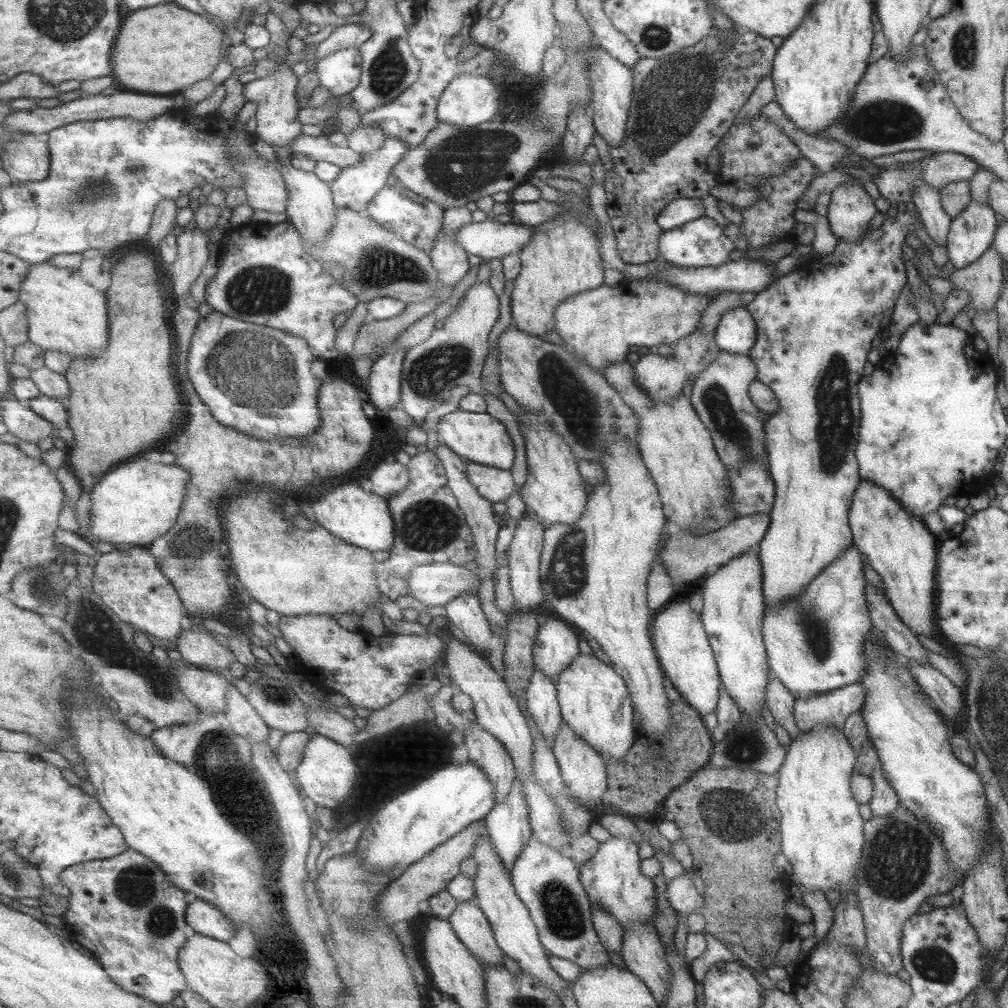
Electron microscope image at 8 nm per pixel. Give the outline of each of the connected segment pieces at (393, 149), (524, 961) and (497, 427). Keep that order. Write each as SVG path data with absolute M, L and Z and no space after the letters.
M388 137L386 146L378 152L362 154L363 161L356 166L344 168L342 175L332 184L335 190L337 208L352 209L356 212L368 213L371 202L388 187L388 180L396 168L396 164L412 149L399 138Z
M485 826L485 832L483 832L479 844L477 844L473 858L481 866L478 878L474 878L478 889L477 901L491 919L500 946L508 956L520 964L522 970L529 972L536 980L545 982L548 988L562 997L564 989L569 986L569 980L565 979L552 964L550 960L552 954L547 949L547 946L544 946L539 926L524 899L520 898L513 881L512 872L507 870L504 861L494 848L487 826Z
M458 410L444 414L439 434L440 441L448 444L451 449L461 454L466 460L500 467L504 470L510 470L516 464L516 446L514 446L511 430L507 423L502 422L490 412L477 413Z

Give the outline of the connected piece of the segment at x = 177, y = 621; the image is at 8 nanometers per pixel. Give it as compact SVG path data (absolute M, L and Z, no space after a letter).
M134 547L127 552L117 550L97 558L95 567L95 579L93 586L95 592L108 603L108 607L116 611L126 622L134 625L138 631L144 631L154 635L165 642L173 640L178 643L181 634L185 631L182 620L189 616L189 610L182 600L180 591L176 589L172 580L164 573L159 566L159 559L150 549Z

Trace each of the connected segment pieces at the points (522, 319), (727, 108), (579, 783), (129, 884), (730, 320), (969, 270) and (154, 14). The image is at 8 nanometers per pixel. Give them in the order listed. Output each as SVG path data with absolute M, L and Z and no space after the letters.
M575 193L564 194L569 201L559 203L566 205L569 212L537 227L535 240L521 252L524 268L516 280L512 294L513 322L524 332L534 336L546 336L554 330L558 332L558 307L569 298L605 284L607 265L602 261L596 247L596 242L600 239L591 228L581 222L581 216L591 211L587 203L589 197L576 196Z
M739 28L732 33L732 41L730 43L728 41L722 41L722 39L718 39L718 36L713 35L692 47L680 50L678 53L667 55L663 58L640 58L640 61L636 63L636 67L632 69L632 74L635 76L635 81L632 82L632 85L635 86L635 90L634 94L632 94L631 113L628 114L627 138L625 138L625 142L621 146L611 146L609 148L609 153L613 160L612 169L605 174L606 178L604 182L604 188L607 194L607 213L609 214L610 224L617 240L617 250L626 264L644 264L660 258L659 238L662 236L663 230L656 222L655 214L659 213L671 200L680 197L699 198L703 200L706 196L710 195L710 188L722 184L719 176L708 170L707 158L713 153L715 146L735 122L736 115L740 113L740 110L748 102L748 98L752 96L756 84L760 84L760 80L764 80L764 76L771 76L777 51L778 48L772 44L772 40L763 38L763 36L748 30L743 31Z
M567 723L563 724L563 730L559 734L557 743L554 746L555 753L559 758L559 763L562 767L564 780L567 782L567 785L574 793L574 797L579 798L586 796L584 802L580 802L584 805L584 808L588 810L596 810L600 806L600 802L604 798L604 794L607 793L609 786L607 785L607 765L605 762L604 756L600 754L597 750L594 750L591 746L588 746L577 734L576 731Z
M130 849L114 858L71 866L63 872L63 879L73 890L70 910L64 915L66 930L73 940L85 943L85 947L99 958L116 984L161 1006L172 1004L190 988L180 962L182 949L192 932L187 919L187 910L191 905L186 900L189 895L170 881L166 871L153 858Z
M745 306L726 311L715 328L715 343L726 352L748 355L756 339L757 326Z
M993 242L976 262L956 268L945 278L950 279L958 289L970 292L971 302L976 307L975 314L980 310L992 310L1007 273L1003 256L995 249Z
M177 2L162 3L156 6L142 8L132 14L118 36L120 42L116 44L116 76L126 88L140 90L140 92L154 92L153 95L168 95L184 91L188 86L206 80L213 76L224 55L224 34L220 27L208 20L203 14L198 14L180 6Z

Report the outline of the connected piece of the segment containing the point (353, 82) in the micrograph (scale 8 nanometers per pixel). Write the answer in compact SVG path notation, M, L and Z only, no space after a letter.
M350 47L317 64L323 86L334 96L351 95L363 80L365 59L360 47Z

